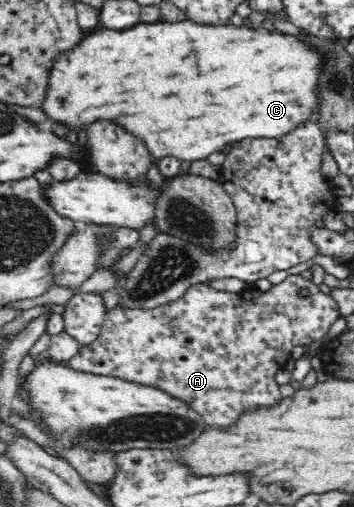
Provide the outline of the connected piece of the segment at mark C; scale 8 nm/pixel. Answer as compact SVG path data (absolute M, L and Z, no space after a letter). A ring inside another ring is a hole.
M180 21L180 23L156 22L154 24L139 23L126 31L114 32L108 29L98 29L86 34L82 41L79 41L74 49L58 53L58 57L50 65L50 75L48 75L48 93L46 101L42 101L42 111L56 123L68 125L72 131L86 129L94 121L114 121L122 125L126 131L136 135L138 139L144 141L148 147L150 155L156 159L164 157L176 157L181 161L196 161L196 159L206 159L210 153L219 151L225 145L239 143L246 138L258 137L280 137L292 131L296 125L300 125L306 119L312 120L312 111L318 109L318 95L316 95L316 85L318 85L318 75L320 67L324 63L324 54L318 48L312 48L308 44L290 35L280 35L280 33L270 33L266 29L246 29L246 27L234 27L234 25L220 25L220 27L208 27L208 25L196 25L192 21Z

